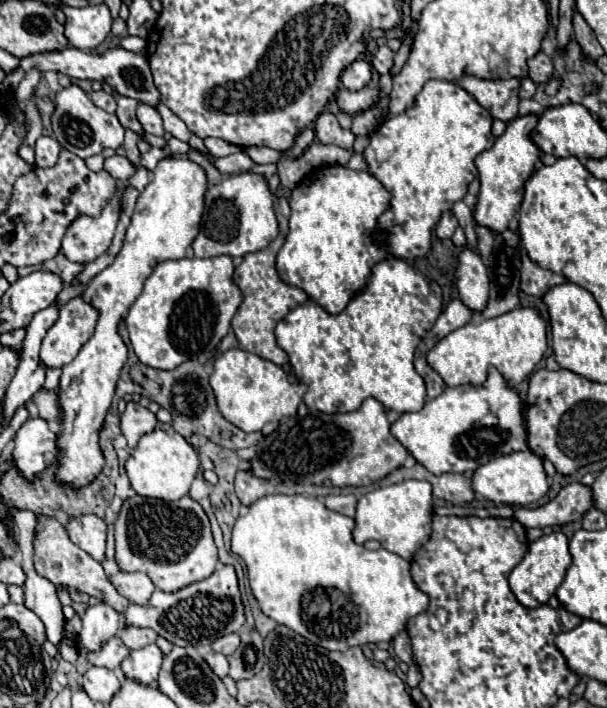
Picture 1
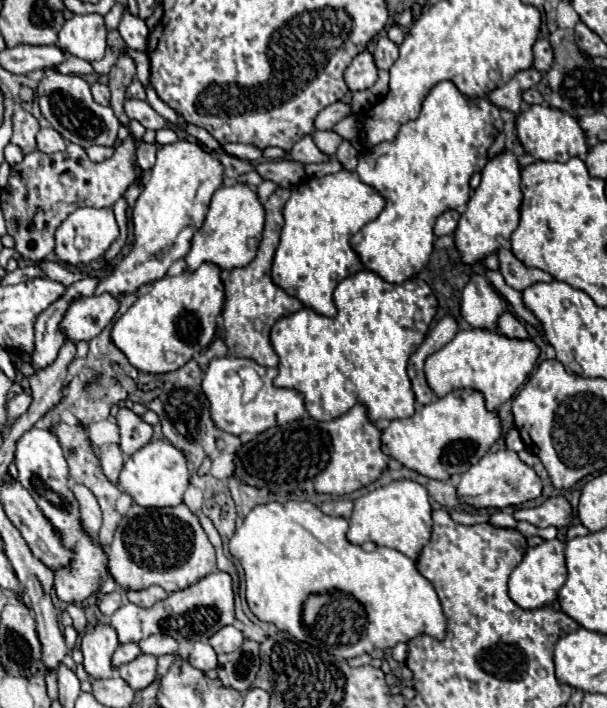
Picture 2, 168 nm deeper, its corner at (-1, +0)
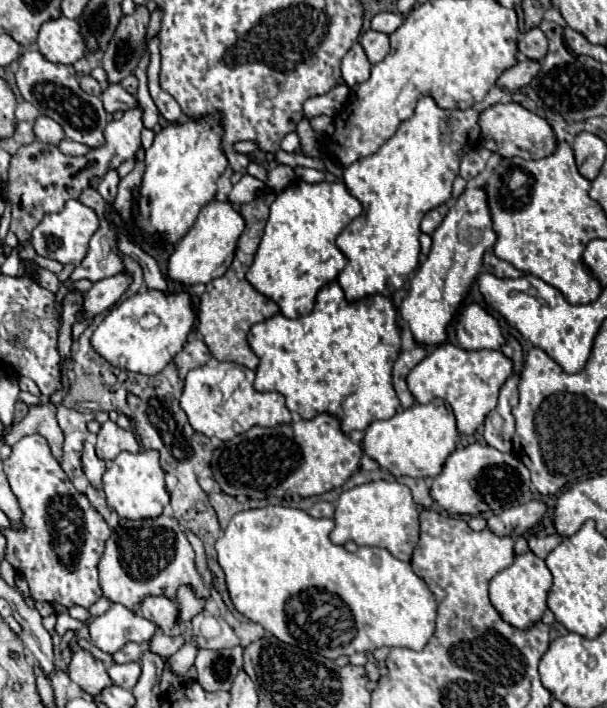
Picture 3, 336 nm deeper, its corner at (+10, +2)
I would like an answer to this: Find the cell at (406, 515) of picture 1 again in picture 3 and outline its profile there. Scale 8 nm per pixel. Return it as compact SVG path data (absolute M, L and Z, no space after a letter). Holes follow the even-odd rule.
M377 480L343 492L335 506L335 528L331 532L331 542L345 544L347 540L357 542L359 546L387 548L395 558L409 562L419 540L419 512L411 490L399 482Z

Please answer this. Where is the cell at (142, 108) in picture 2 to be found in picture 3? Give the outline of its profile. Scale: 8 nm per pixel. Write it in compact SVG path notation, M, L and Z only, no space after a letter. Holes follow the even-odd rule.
M113 84L113 86L107 86L101 94L101 100L105 104L105 110L107 112L117 112L117 110L131 110L133 106L137 106L137 100L135 96L131 96L127 90L123 90L119 84Z

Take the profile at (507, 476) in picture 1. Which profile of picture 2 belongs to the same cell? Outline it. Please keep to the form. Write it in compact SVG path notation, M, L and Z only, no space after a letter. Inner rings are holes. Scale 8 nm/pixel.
M498 450L492 454L482 456L474 466L470 466L456 486L456 494L460 502L472 508L506 508L506 506L520 506L528 500L538 498L542 492L542 482L536 472L526 466L516 452L512 450Z

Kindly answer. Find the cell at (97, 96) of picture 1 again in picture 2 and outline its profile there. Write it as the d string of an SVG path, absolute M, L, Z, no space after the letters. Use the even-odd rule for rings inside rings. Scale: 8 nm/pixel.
M96 82L96 84L92 86L92 96L94 96L94 100L96 100L98 104L104 104L104 106L110 104L110 90L108 90L108 86L104 86L104 84L100 84L100 82Z

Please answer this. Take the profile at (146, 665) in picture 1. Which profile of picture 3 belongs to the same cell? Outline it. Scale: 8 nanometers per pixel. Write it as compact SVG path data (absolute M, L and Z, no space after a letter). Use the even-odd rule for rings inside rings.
M127 662L127 664L113 664L109 666L109 676L113 684L131 690L137 684L137 678L141 676L141 666L139 662Z

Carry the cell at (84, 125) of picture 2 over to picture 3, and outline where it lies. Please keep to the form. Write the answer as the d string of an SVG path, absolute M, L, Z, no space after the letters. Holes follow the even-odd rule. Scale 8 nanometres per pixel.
M27 50L19 58L15 78L21 96L31 102L41 114L61 124L69 140L81 142L92 150L103 145L103 128L107 126L107 112L103 110L103 102L97 96L83 92L75 74L65 64L49 62L39 50Z

